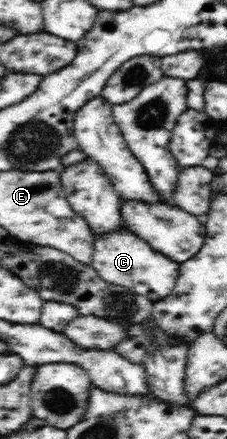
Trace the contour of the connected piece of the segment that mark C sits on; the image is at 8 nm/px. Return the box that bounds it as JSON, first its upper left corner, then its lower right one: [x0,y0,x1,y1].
[91,229,179,302]

